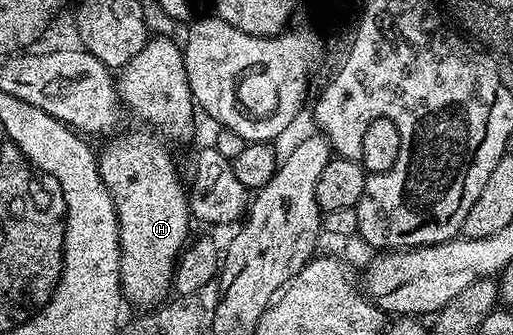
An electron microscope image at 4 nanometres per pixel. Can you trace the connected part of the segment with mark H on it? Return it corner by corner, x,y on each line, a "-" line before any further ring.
151,36
146,45
127,65
122,66
116,77
118,96
125,108
134,117
139,117
146,125
154,129
134,129
123,137
114,135
97,154
98,174
112,195
112,203
118,216
118,235
120,245
120,279
122,295
134,305
158,307
167,300
174,280
174,266
188,245
186,236
192,226
188,189
182,186
182,177
178,174
178,165
166,147
166,141
178,141
186,137
193,127
193,115
196,102
192,87
188,83
188,71
182,58
182,49
169,36

